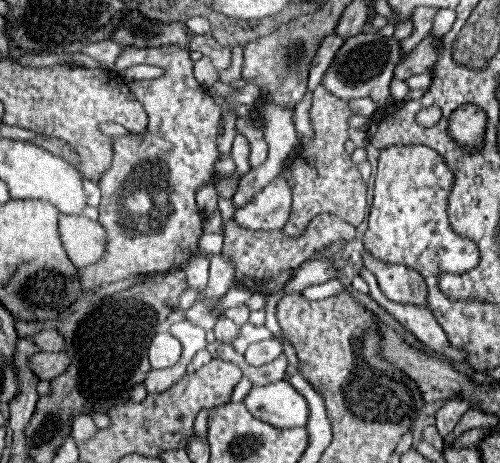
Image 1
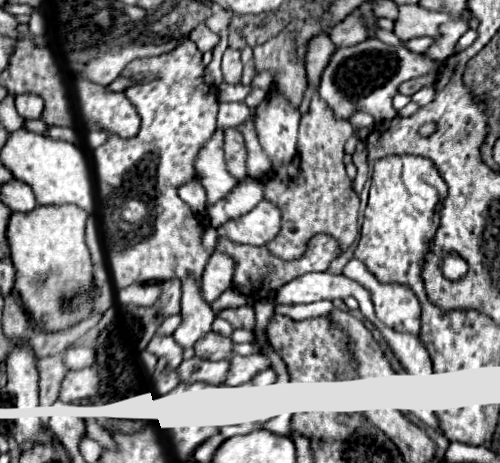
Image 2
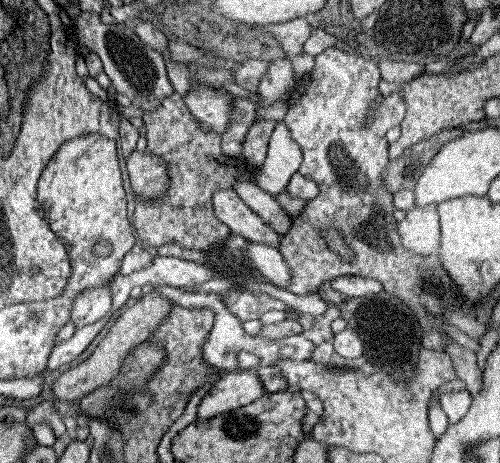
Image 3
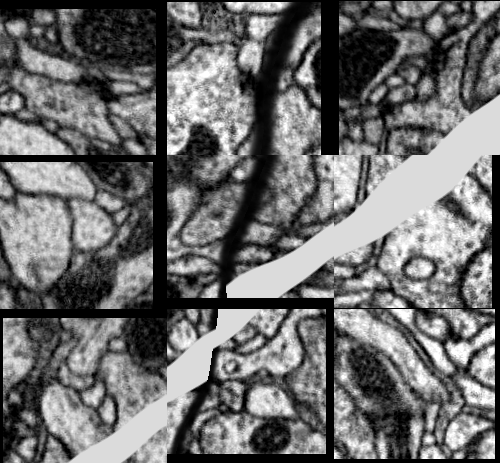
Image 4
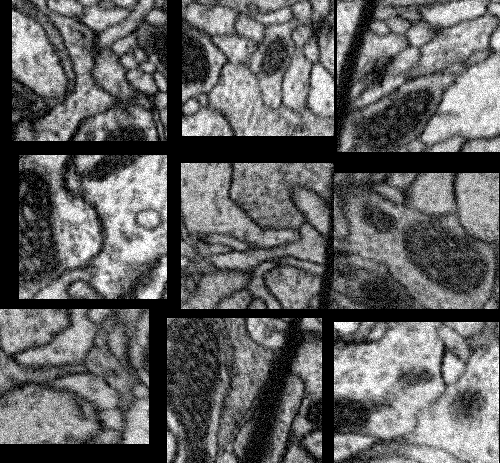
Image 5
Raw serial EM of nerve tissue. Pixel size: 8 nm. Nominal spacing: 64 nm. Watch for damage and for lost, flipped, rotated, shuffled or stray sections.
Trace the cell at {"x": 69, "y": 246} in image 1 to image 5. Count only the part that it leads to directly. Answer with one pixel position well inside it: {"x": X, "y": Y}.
{"x": 431, "y": 195}

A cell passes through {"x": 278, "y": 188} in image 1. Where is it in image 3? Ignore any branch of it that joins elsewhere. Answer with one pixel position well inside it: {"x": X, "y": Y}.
{"x": 231, "y": 213}

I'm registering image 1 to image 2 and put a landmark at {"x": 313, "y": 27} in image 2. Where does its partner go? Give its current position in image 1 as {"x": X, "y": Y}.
{"x": 313, "y": 28}

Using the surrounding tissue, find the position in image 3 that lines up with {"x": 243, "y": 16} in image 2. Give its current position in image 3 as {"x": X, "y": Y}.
{"x": 267, "y": 28}

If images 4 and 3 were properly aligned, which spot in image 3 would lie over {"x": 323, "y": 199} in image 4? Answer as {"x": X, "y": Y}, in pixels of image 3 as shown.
{"x": 174, "y": 210}

